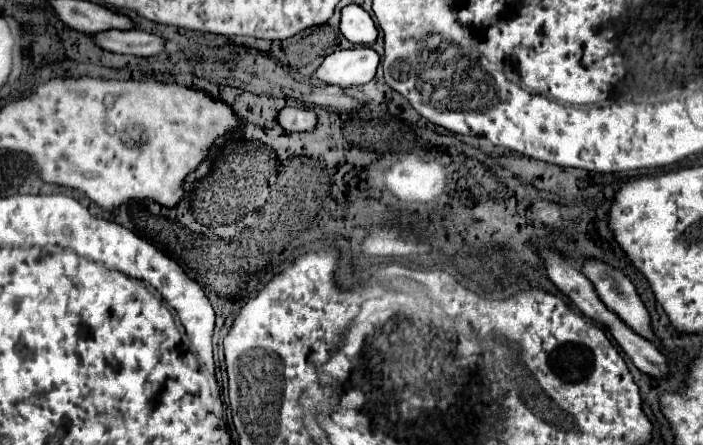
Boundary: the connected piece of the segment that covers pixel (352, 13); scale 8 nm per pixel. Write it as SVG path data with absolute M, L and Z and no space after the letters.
M350 4L342 10L340 32L352 44L362 44L362 46L372 46L374 40L378 38L378 30L376 30L370 14L356 4Z

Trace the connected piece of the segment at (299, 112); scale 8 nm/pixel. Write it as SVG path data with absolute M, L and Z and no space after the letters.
M284 106L278 114L278 124L280 126L288 126L288 132L306 132L306 130L314 130L316 124L316 114L310 108L296 108L296 106Z

